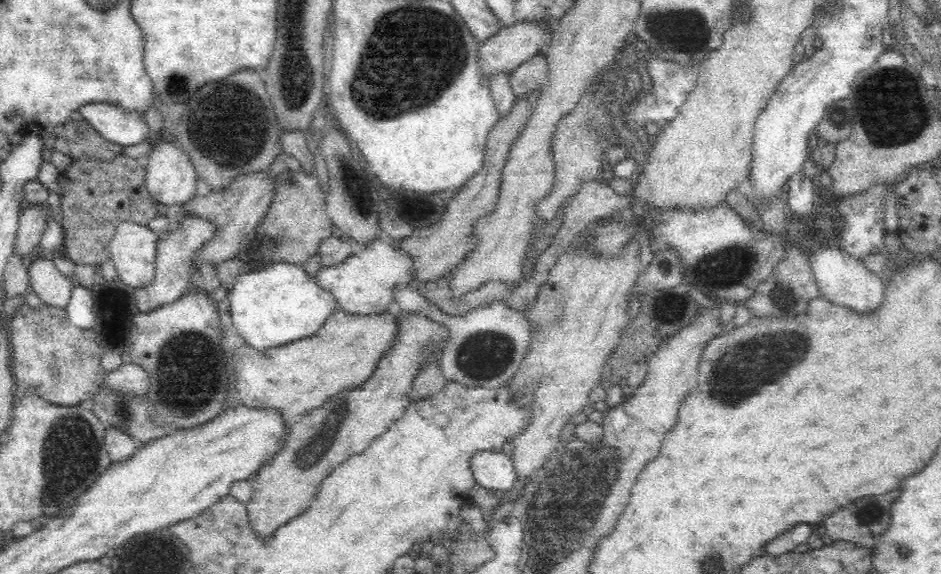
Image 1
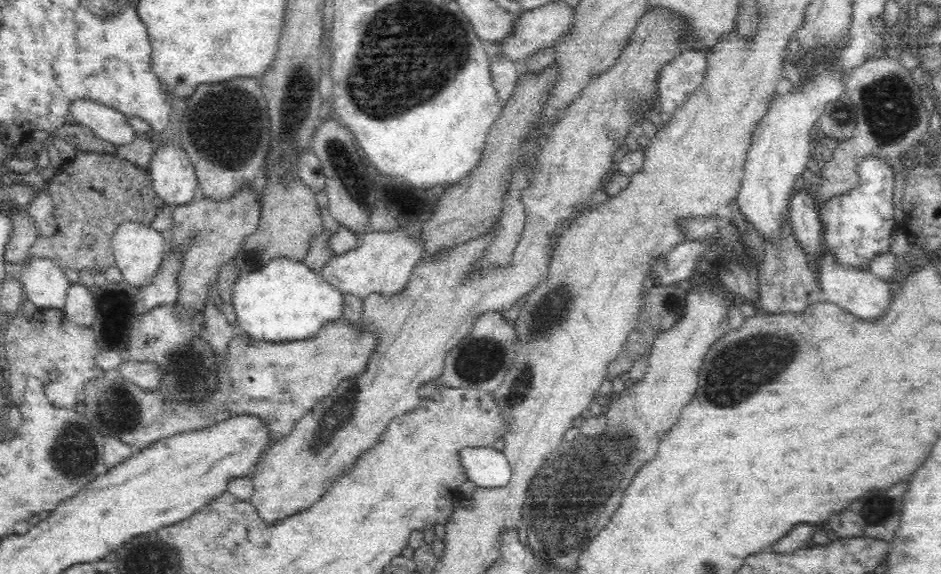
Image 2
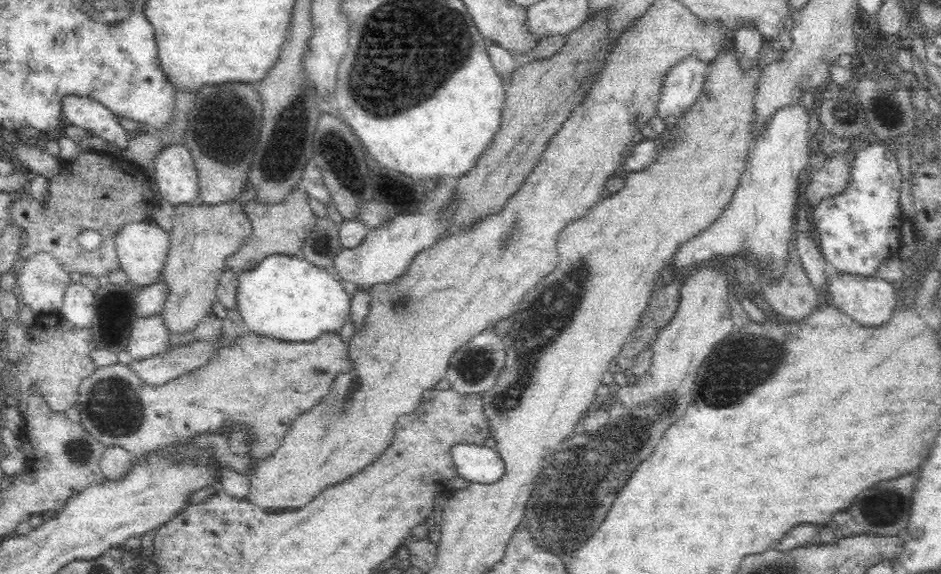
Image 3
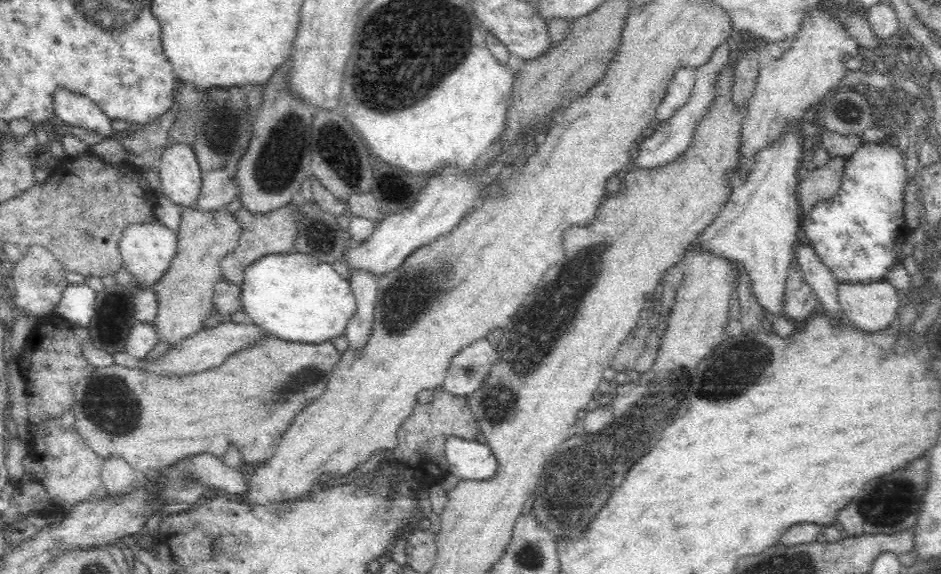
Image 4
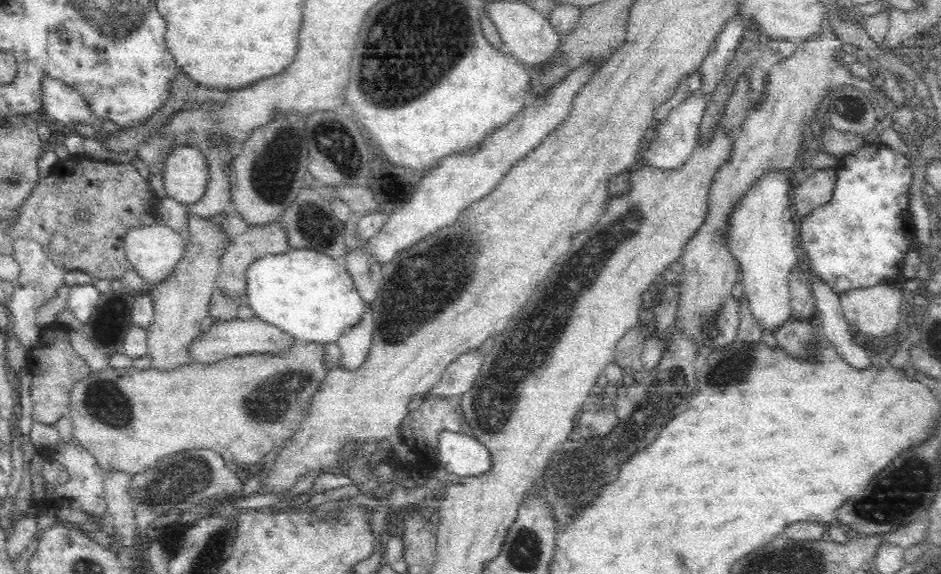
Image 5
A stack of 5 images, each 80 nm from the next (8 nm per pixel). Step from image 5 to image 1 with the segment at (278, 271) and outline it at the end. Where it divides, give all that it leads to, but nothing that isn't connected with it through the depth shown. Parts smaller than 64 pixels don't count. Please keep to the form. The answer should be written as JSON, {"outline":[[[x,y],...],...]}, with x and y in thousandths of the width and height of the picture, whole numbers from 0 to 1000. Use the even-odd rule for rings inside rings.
{"outline":[[[305,453],[291,456],[276,470],[266,470],[254,477],[243,509],[242,523],[250,571],[268,603],[276,608],[330,587],[353,547],[363,538],[359,517],[353,507],[344,503],[344,498],[340,497],[321,460]]]}

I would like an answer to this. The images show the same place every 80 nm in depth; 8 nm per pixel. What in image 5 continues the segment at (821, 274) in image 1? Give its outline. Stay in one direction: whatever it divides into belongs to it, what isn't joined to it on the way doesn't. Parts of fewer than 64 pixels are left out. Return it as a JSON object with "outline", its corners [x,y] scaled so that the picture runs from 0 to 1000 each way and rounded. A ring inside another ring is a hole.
{"outline":[[[942,497],[927,498],[920,503],[903,503],[894,521],[896,551],[910,577],[929,591],[948,589],[954,585],[954,561],[957,540],[965,528],[965,517],[953,500]]]}

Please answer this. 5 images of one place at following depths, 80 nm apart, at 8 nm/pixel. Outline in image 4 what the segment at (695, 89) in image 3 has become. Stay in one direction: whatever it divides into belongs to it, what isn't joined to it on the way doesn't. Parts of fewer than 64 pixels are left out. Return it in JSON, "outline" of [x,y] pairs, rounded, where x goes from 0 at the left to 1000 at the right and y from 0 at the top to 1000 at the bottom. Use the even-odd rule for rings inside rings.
{"outline":[[[725,120],[718,127],[717,139],[710,157],[710,167],[704,176],[695,195],[697,209],[708,209],[718,185],[723,185],[735,169],[738,148],[740,146],[740,127],[738,120]]]}

